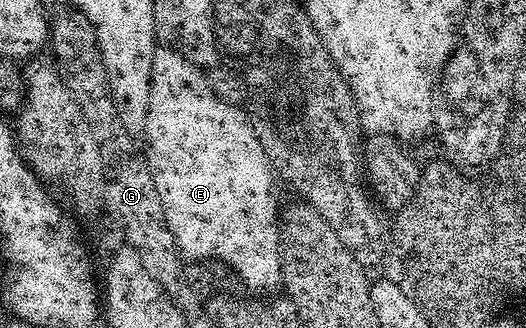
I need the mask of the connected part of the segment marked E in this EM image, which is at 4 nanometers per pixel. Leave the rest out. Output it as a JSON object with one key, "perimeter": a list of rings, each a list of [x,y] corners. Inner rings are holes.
{"perimeter":[[[159,45],[155,49],[155,53],[153,54],[153,60],[151,61],[151,93],[149,94],[149,104],[147,105],[147,121],[145,122],[145,126],[143,128],[143,136],[145,135],[145,147],[143,143],[143,151],[147,156],[147,162],[149,164],[149,172],[151,173],[151,177],[155,181],[155,189],[159,193],[159,201],[163,205],[163,213],[167,217],[167,225],[171,229],[171,233],[175,237],[175,245],[177,246],[177,250],[181,252],[182,256],[186,260],[190,259],[218,259],[219,261],[223,261],[227,266],[233,270],[237,276],[241,278],[242,284],[246,288],[250,287],[250,292],[253,293],[273,293],[273,291],[282,286],[281,282],[281,252],[283,250],[283,231],[279,226],[279,207],[277,211],[277,183],[279,184],[279,176],[276,171],[273,170],[273,165],[270,163],[269,158],[267,157],[267,153],[263,149],[263,145],[259,145],[259,137],[255,137],[255,129],[251,129],[251,121],[249,120],[246,108],[244,106],[238,105],[236,102],[220,99],[219,96],[216,95],[215,92],[211,89],[211,85],[209,84],[209,80],[207,78],[206,72],[202,70],[202,68],[197,67],[192,63],[191,60],[184,57],[180,51],[178,51],[175,47],[170,45]]]}

